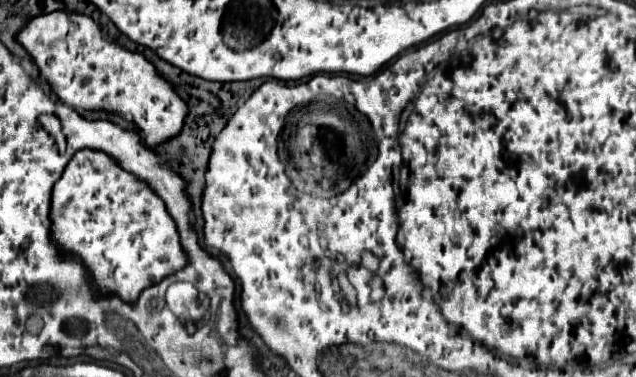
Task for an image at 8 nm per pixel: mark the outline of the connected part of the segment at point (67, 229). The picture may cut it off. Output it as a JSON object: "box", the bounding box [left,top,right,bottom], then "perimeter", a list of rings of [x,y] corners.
{"box":[51,150,189,304],"perimeter":[[[79,150],[65,166],[63,176],[55,182],[51,192],[51,238],[63,250],[63,254],[79,256],[81,264],[91,276],[91,290],[95,296],[113,294],[123,302],[135,304],[139,294],[161,282],[163,278],[179,272],[189,264],[189,256],[181,246],[175,220],[169,216],[165,202],[153,192],[153,188],[139,180],[135,174],[123,170],[109,154],[101,150]]]}

